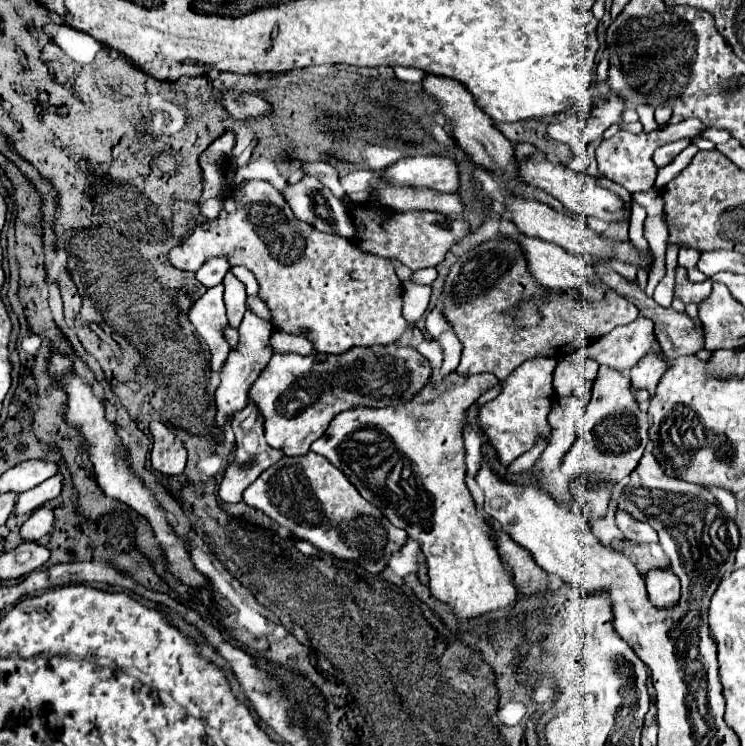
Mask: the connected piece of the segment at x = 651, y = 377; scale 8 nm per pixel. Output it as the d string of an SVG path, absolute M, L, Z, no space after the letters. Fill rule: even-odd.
M649 354L643 360L639 360L639 364L631 370L629 378L633 380L635 390L643 388L653 396L659 386L659 378L663 376L665 370L667 370L667 364L663 360L659 360L655 354Z

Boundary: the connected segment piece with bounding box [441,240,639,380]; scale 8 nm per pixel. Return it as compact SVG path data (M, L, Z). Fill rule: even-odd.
M487 240L463 254L449 268L441 296L443 314L463 344L461 362L455 372L459 372L459 376L499 372L499 378L505 380L515 368L537 354L559 360L609 334L613 328L635 322L639 316L639 310L631 302L611 290L597 304L583 304L565 296L551 298L549 304L541 308L543 320L537 328L515 328L503 312L515 306L521 298L527 298L527 294L541 294L541 290L543 286L537 286L535 280L527 276L527 264L523 264L523 256L519 256L519 248L515 248L511 240Z

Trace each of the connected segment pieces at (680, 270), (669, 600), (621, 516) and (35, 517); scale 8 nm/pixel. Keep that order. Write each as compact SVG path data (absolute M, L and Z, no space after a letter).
M677 266L675 268L675 288L673 288L673 296L679 298L683 304L701 304L703 300L707 300L711 294L711 280L707 280L705 284L697 284L697 282L689 282L687 278L687 268Z
M649 570L645 576L647 580L647 594L649 602L657 610L673 610L679 604L681 590L679 590L679 578L667 570Z
M617 510L615 512L615 522L617 522L619 530L625 534L625 538L633 544L655 544L659 540L657 532L649 524L631 520L631 516L627 516L625 512Z
M47 508L35 510L35 512L27 518L27 522L21 526L21 530L19 530L21 542L41 544L43 536L51 530L51 524L53 524L53 512L51 512L51 510L47 510Z

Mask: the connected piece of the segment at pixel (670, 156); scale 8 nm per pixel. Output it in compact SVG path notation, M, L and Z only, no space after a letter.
M681 138L681 140L677 140L677 142L671 142L671 144L661 146L661 148L655 152L653 162L655 162L659 168L671 164L671 162L677 158L677 154L681 154L681 152L683 152L691 142L693 142L691 138Z

